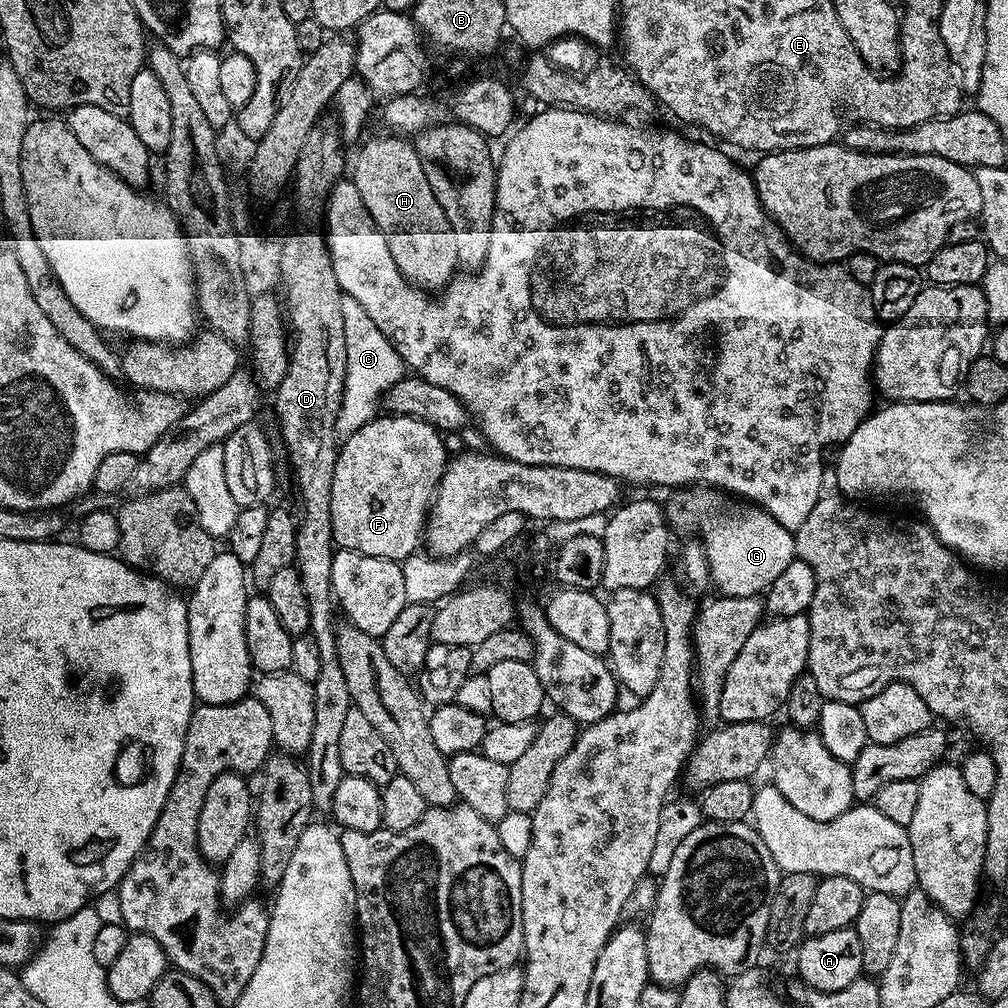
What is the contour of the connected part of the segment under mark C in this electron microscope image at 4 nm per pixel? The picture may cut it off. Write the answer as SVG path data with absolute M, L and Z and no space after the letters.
M349 296L342 299L340 331L346 338L346 378L344 400L336 415L336 432L346 438L377 415L378 399L387 393L390 386L404 379L406 365L398 350L394 350L394 346L386 338L386 334L382 334L382 330L374 326L370 314L366 314L366 310L362 310L362 306L358 306L358 302L354 302L354 298Z

